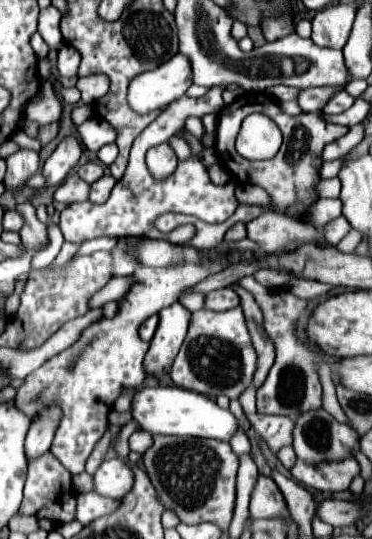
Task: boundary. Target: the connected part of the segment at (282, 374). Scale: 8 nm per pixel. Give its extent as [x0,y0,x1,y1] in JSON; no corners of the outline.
[239,276,325,420]

